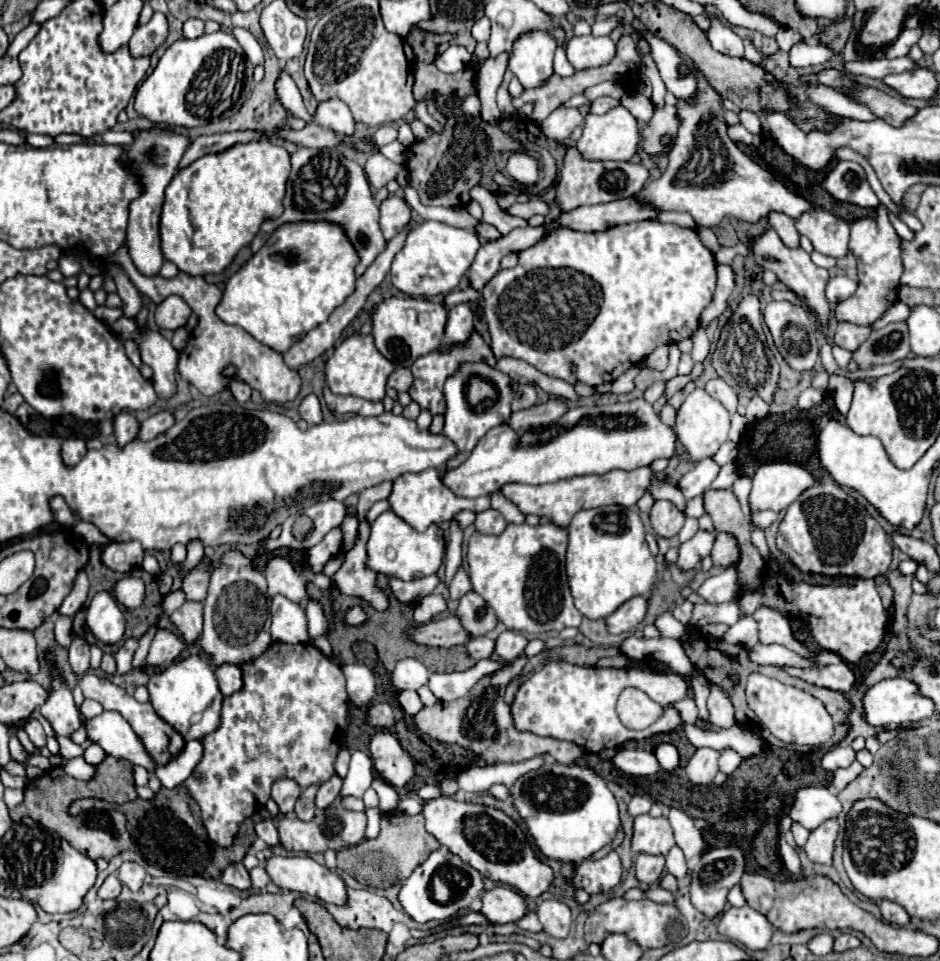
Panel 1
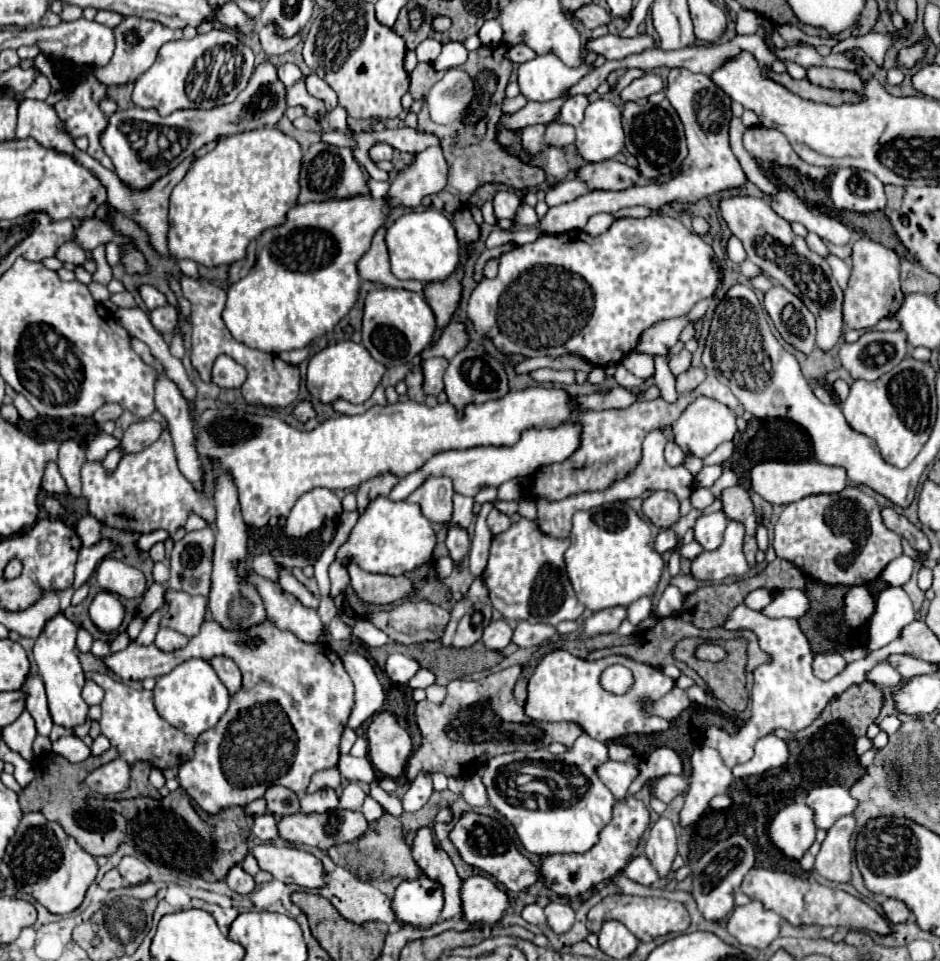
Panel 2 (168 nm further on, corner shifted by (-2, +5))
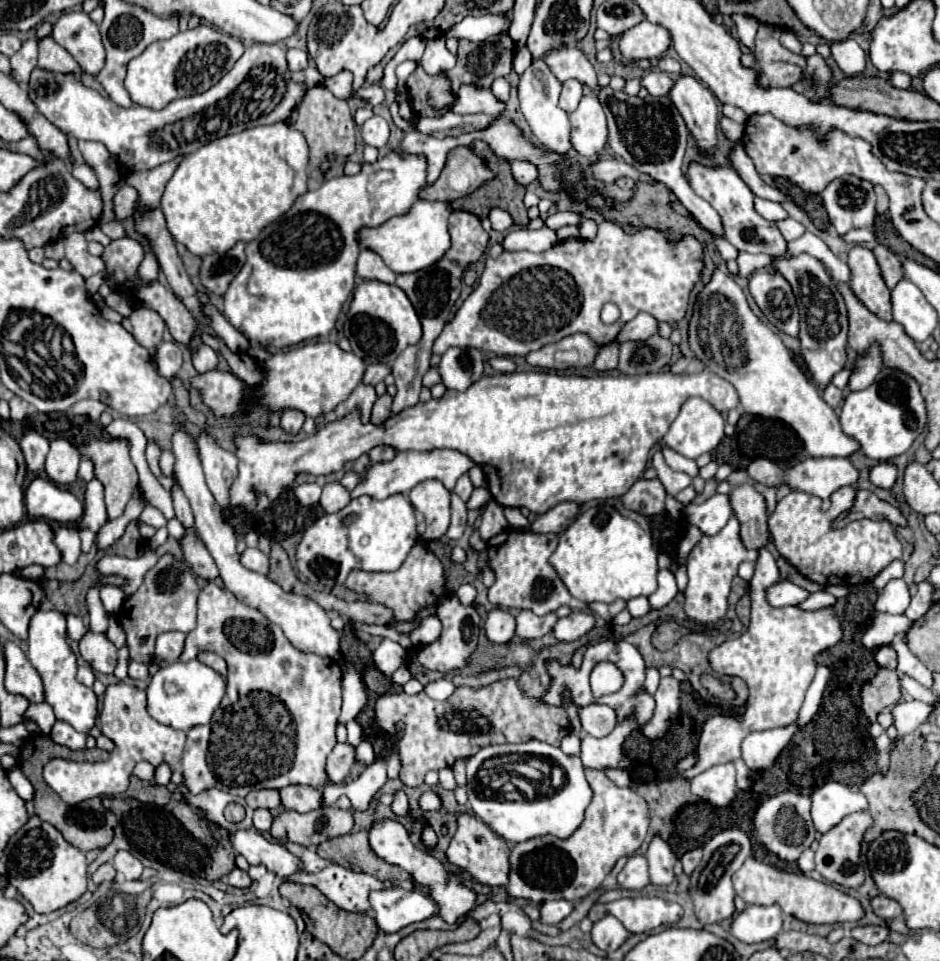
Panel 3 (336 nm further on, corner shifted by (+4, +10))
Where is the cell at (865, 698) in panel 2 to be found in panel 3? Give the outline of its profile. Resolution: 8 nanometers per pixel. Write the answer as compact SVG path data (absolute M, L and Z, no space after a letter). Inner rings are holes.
M880 668L870 682L862 684L860 698L862 698L862 712L868 724L876 722L878 712L888 706L894 706L900 698L898 674L894 670Z

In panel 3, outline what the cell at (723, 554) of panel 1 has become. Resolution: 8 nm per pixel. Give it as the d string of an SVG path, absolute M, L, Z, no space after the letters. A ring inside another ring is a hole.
M732 516L728 524L716 534L716 536L702 536L700 544L690 552L688 556L688 586L686 586L686 602L684 610L688 618L702 622L702 624L714 624L726 614L726 598L730 592L730 582L738 572L738 564L744 560L758 558L756 550L746 550L742 546L742 540L738 536L740 524Z

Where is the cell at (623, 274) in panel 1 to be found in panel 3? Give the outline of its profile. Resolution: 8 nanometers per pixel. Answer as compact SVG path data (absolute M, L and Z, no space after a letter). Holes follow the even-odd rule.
M602 220L598 224L594 240L568 238L540 254L528 250L502 252L496 258L486 254L486 266L474 292L464 300L454 320L448 322L436 338L432 352L444 354L450 346L470 346L494 352L496 356L526 356L532 350L540 350L542 346L554 344L576 332L588 334L598 346L608 346L616 340L620 328L638 312L648 312L658 322L680 322L686 316L690 292L700 282L702 272L704 244L696 236L682 234L680 238L670 238L668 232L656 228L640 228L628 234L620 224L610 220ZM606 302L614 302L620 308L620 318L610 326L600 320L600 310Z

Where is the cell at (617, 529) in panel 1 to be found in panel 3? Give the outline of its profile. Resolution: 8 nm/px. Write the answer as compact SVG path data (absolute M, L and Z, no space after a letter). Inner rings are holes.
M590 504L562 534L558 548L550 556L550 564L566 584L568 592L582 602L614 602L616 598L632 600L636 596L650 596L656 590L658 552L652 546L652 538L636 520L624 518L612 504Z

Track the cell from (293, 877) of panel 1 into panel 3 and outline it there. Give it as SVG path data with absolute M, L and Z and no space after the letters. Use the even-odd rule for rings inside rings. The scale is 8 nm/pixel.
M240 830L232 836L232 846L242 854L248 864L264 864L280 878L288 878L300 870L300 858L294 856L284 844L268 842L258 830Z

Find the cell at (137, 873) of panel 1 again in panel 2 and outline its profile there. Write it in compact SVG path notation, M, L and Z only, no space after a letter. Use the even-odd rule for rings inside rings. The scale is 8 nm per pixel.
M124 857L120 861L120 865L118 865L118 871L130 885L138 885L138 883L142 883L142 881L146 881L150 877L148 867L136 857Z

